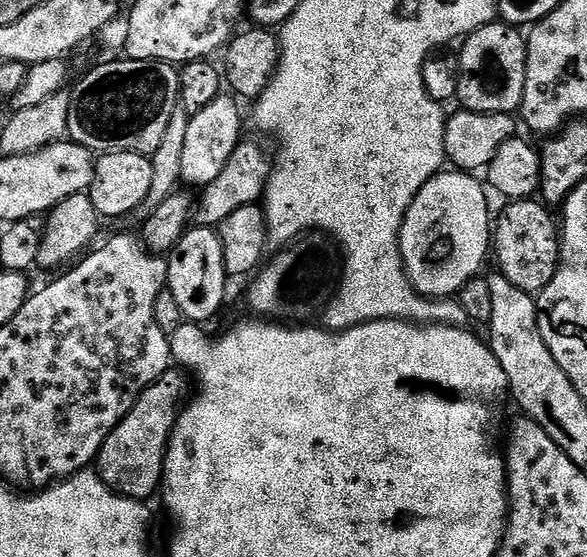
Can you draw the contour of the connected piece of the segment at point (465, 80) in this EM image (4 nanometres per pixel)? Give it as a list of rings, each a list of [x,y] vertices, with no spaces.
[[[493,23],[475,29],[463,38],[464,45],[458,52],[460,78],[456,97],[469,113],[515,114],[522,103],[522,91],[526,91],[526,63],[528,43],[525,34],[517,26]]]

